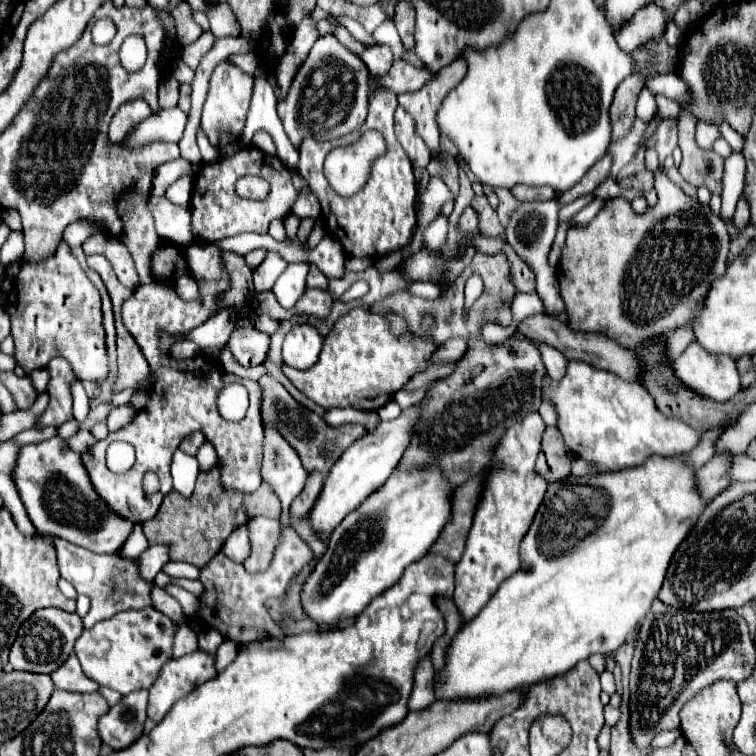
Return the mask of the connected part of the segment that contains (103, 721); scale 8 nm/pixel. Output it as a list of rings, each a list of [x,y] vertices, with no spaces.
[[[147,691],[125,695],[115,707],[99,719],[101,741],[113,749],[123,749],[143,735],[147,709]]]

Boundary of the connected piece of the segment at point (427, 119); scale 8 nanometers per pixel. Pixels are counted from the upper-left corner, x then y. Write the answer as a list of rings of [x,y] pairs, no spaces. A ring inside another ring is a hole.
[[[457,59],[455,63],[437,71],[435,77],[421,91],[397,95],[399,105],[415,119],[417,133],[423,137],[423,141],[431,151],[439,149],[439,127],[435,123],[435,113],[439,109],[439,103],[445,99],[451,87],[459,85],[465,73],[467,73],[467,63],[463,63],[463,59]]]

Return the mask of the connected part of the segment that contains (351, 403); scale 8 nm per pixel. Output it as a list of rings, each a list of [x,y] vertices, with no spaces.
[[[353,309],[327,335],[321,357],[311,369],[299,371],[283,365],[283,371],[301,393],[325,409],[353,407],[359,411],[377,411],[413,375],[425,371],[435,349],[437,343],[433,339],[421,339],[411,331],[397,337],[381,315],[369,309]]]

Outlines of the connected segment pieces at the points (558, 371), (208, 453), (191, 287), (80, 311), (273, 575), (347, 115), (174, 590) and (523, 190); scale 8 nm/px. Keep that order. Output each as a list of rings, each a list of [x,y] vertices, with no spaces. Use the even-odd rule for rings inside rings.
[[[535,343],[537,347],[539,347],[539,351],[541,351],[541,355],[543,355],[543,361],[545,361],[545,367],[547,367],[547,373],[549,373],[549,377],[553,379],[553,381],[557,381],[557,379],[561,379],[563,375],[565,375],[565,369],[567,369],[567,359],[557,351],[557,349],[553,349],[553,347],[549,347],[549,345],[543,345],[543,343]]]
[[[203,443],[201,445],[201,449],[199,449],[199,453],[197,453],[197,461],[199,461],[199,471],[211,471],[213,467],[215,467],[215,463],[217,463],[217,453],[215,453],[215,449],[213,449],[213,445],[211,443]]]
[[[181,275],[175,283],[175,291],[177,295],[183,299],[183,301],[191,301],[191,299],[197,299],[199,297],[199,291],[197,291],[197,283],[185,275]]]
[[[61,241],[55,255],[47,261],[19,261],[19,265],[7,267],[1,299],[3,309],[11,317],[15,359],[25,373],[45,369],[53,357],[65,357],[81,381],[89,379],[99,383],[107,377],[99,291],[87,279],[65,241]]]
[[[293,527],[283,529],[281,543],[275,551],[275,557],[267,571],[263,573],[247,573],[243,565],[223,557],[223,553],[217,553],[213,561],[201,569],[201,583],[205,585],[205,593],[201,597],[199,611],[195,619],[203,623],[205,627],[215,625],[225,639],[231,639],[235,643],[251,643],[265,637],[277,637],[283,639],[279,625],[271,619],[271,615],[265,609],[265,601],[273,595],[285,595],[285,589],[289,581],[313,559],[311,549],[305,545],[305,541],[299,539]]]
[[[325,35],[317,39],[307,61],[303,67],[299,67],[289,95],[279,101],[277,111],[289,141],[297,149],[305,137],[329,141],[357,131],[365,121],[367,97],[369,71],[363,61],[345,45],[341,45],[333,35]]]
[[[172,583],[167,584],[164,589],[179,602],[186,617],[190,618],[195,614],[198,609],[198,597]]]
[[[515,185],[511,189],[511,193],[519,201],[545,201],[545,199],[553,199],[555,197],[555,189],[553,187],[523,187],[523,185]]]

